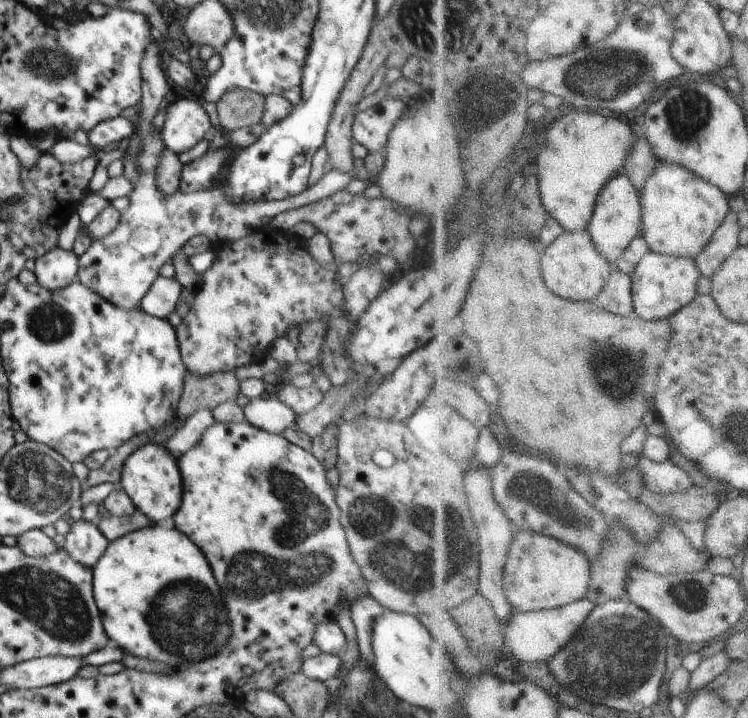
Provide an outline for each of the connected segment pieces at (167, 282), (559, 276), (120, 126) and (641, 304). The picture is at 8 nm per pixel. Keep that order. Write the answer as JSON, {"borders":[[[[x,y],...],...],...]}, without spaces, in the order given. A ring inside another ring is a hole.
{"borders":[[[[159,276],[142,297],[139,306],[152,316],[166,319],[171,312],[175,311],[182,289],[175,277]]],[[[567,230],[543,252],[542,260],[544,280],[548,282],[550,290],[562,298],[576,302],[597,302],[616,268],[608,257],[601,254],[588,230],[577,233]]],[[[114,117],[98,123],[88,134],[89,144],[96,149],[130,140],[136,134],[136,126],[126,117]]],[[[650,251],[633,274],[635,314],[649,321],[670,319],[685,306],[692,304],[699,295],[698,283],[703,277],[697,259],[677,257],[671,254]]]]}

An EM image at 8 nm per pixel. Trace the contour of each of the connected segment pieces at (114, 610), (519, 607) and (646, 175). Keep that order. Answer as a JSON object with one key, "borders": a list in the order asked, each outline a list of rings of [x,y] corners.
{"borders":[[[[156,524],[135,530],[131,533],[125,534],[116,540],[109,541],[107,549],[101,556],[101,559],[93,566],[93,597],[96,601],[96,606],[101,612],[101,619],[106,634],[109,636],[111,644],[116,644],[126,654],[134,655],[135,657],[147,658],[150,660],[157,660],[164,664],[170,665],[172,669],[183,669],[186,665],[192,664],[194,661],[206,659],[209,656],[214,656],[221,650],[222,646],[228,640],[228,634],[231,633],[230,626],[232,626],[229,614],[226,610],[226,605],[214,578],[212,569],[206,560],[202,551],[186,536],[176,528],[163,528]]],[[[517,532],[505,568],[505,591],[517,613],[557,609],[586,599],[593,580],[589,556],[564,541],[535,532]]],[[[648,138],[639,140],[639,142],[640,142],[640,144],[636,144],[636,150],[634,150],[634,152],[632,152],[632,156],[630,156],[630,158],[628,158],[628,164],[626,166],[624,166],[624,169],[627,173],[627,175],[633,180],[634,186],[638,189],[639,195],[642,197],[642,202],[643,202],[643,196],[645,195],[645,190],[647,189],[648,181],[654,176],[654,174],[656,174],[656,171],[659,169],[659,164],[661,162],[661,158],[656,156],[655,152],[653,151],[652,143],[649,141]]]]}

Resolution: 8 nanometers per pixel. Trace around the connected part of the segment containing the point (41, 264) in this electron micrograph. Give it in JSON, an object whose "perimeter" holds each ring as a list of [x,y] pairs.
{"perimeter":[[[54,247],[35,260],[33,273],[40,286],[49,291],[57,291],[66,288],[71,282],[74,282],[74,279],[78,278],[79,268],[79,257],[73,250],[65,251]]]}

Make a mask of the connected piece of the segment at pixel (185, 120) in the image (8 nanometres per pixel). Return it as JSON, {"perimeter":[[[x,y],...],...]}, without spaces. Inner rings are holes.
{"perimeter":[[[171,97],[164,106],[166,116],[163,128],[160,132],[164,146],[180,154],[194,148],[200,140],[209,138],[212,129],[210,117],[207,111],[198,100],[192,98],[174,98]]]}

